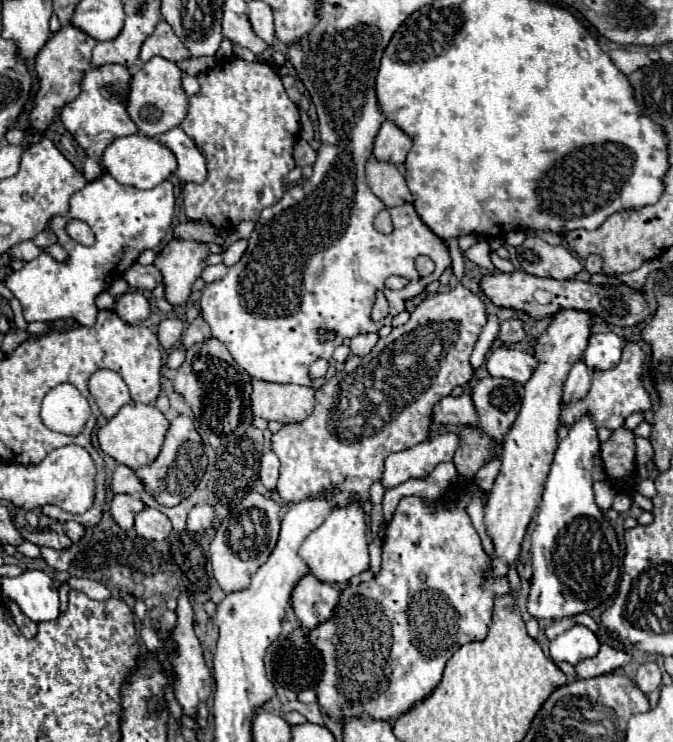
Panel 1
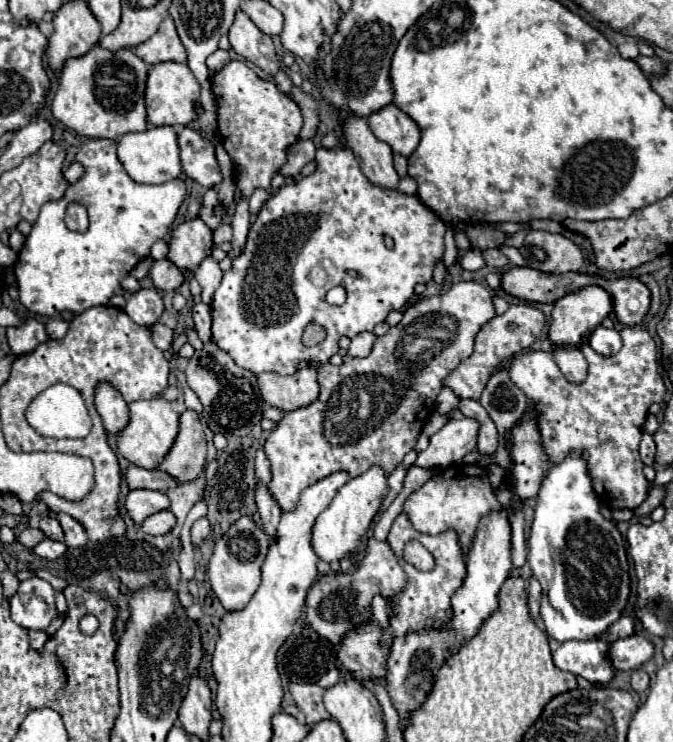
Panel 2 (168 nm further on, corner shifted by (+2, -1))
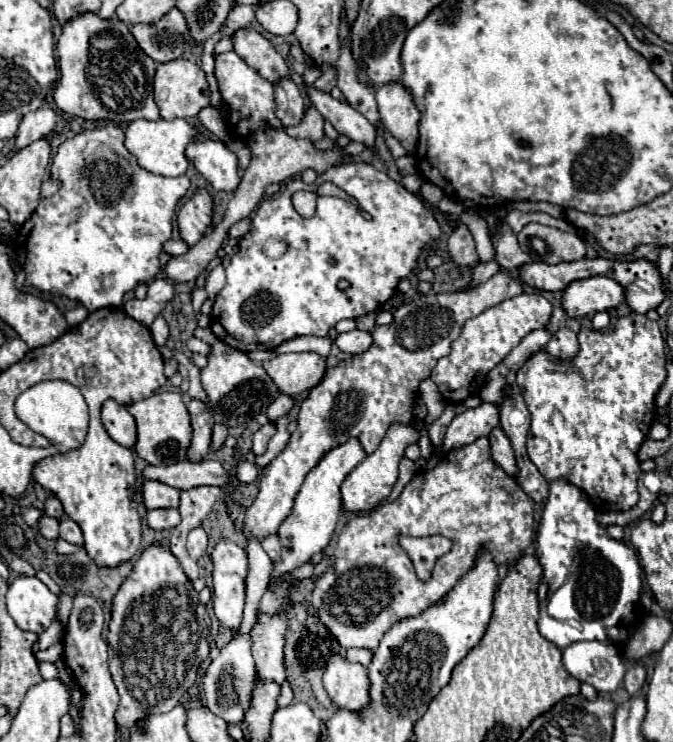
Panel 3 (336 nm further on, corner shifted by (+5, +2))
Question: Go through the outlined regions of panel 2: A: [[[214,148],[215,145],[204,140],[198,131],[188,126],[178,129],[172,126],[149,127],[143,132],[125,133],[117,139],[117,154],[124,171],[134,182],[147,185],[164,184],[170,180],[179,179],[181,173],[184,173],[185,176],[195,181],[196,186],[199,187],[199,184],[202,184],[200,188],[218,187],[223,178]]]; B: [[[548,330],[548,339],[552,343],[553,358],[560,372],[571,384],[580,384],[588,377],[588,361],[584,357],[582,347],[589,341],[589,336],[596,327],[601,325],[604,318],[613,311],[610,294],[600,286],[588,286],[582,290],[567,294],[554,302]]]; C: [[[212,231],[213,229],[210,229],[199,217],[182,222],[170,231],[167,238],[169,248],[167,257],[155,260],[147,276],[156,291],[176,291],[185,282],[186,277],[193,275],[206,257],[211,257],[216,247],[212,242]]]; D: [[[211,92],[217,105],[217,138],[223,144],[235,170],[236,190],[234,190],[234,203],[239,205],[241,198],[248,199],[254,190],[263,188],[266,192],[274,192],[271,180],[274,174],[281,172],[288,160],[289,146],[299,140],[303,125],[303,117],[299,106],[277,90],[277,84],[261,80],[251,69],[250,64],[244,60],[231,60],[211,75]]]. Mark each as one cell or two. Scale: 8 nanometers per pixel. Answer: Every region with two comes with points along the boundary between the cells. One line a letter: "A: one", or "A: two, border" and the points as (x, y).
A: two, border (178, 129), (176, 131), (176, 141), (182, 172)
B: two, border (553, 349), (572, 349), (574, 347), (581, 349)
C: two, border (166, 258), (177, 267), (187, 276)
D: one

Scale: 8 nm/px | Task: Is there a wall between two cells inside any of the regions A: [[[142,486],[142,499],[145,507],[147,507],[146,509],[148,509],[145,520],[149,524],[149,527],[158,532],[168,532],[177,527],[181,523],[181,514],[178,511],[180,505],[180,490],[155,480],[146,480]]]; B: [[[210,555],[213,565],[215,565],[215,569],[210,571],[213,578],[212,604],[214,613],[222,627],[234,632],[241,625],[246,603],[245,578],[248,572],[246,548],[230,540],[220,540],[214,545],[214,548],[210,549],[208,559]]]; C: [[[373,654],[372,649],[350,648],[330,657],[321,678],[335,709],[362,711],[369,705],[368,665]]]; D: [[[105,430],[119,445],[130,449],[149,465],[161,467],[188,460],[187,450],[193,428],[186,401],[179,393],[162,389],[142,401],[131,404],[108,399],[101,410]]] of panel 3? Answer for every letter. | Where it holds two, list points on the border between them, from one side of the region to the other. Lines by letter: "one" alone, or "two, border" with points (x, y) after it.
A: two, border (177, 508), (150, 508), (148, 510)
B: one
C: two, border (342, 652), (349, 660), (360, 662), (367, 666)
D: two, border (127, 405), (126, 410), (136, 424), (136, 438), (133, 450)

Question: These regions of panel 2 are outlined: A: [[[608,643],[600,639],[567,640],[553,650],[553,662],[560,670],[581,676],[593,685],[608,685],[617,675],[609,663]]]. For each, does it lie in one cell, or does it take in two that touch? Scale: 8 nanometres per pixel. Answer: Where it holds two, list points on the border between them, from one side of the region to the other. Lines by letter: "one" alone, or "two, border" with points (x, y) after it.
A: one

